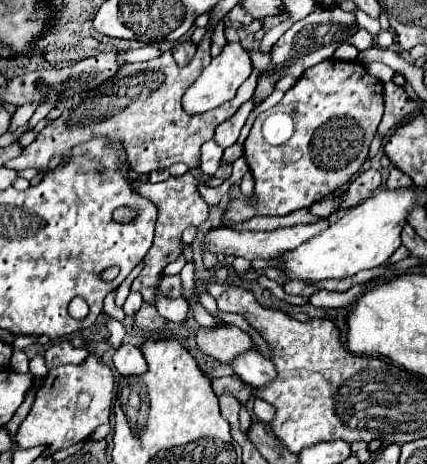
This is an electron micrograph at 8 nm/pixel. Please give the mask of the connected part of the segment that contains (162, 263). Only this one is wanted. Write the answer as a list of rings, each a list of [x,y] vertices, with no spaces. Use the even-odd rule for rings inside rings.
[[[184,173],[180,177],[170,177],[162,183],[140,183],[134,181],[132,183],[132,191],[136,191],[138,195],[150,199],[156,207],[158,207],[158,221],[156,221],[156,235],[154,235],[154,245],[150,247],[148,255],[142,259],[144,269],[140,271],[140,275],[134,279],[132,283],[132,291],[140,291],[144,295],[144,301],[154,303],[154,285],[158,283],[160,273],[164,271],[164,267],[174,261],[182,249],[180,249],[180,235],[188,225],[200,225],[206,221],[208,217],[208,203],[200,197],[198,189],[196,189],[196,179],[192,177],[192,173]]]

